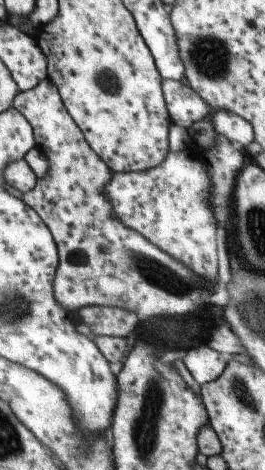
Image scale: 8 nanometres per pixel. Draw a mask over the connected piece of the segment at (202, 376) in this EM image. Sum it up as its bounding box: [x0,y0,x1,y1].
[183,344,231,385]

